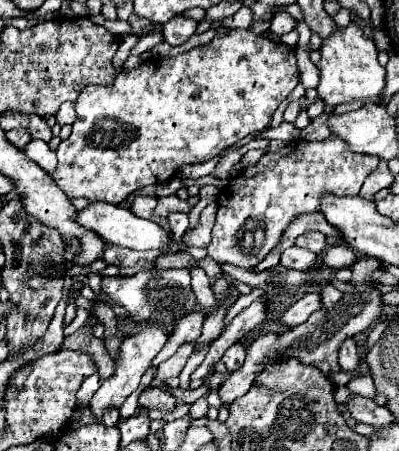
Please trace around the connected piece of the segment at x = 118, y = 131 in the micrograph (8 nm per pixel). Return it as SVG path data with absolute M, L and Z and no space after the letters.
M243 28L215 36L209 44L185 54L149 58L139 68L121 70L113 86L89 84L81 90L75 102L77 120L71 136L57 148L59 166L51 178L69 198L83 196L91 202L119 204L137 188L167 182L181 166L209 160L247 134L263 130L279 102L293 92L299 80L301 72L293 46L267 40Z

